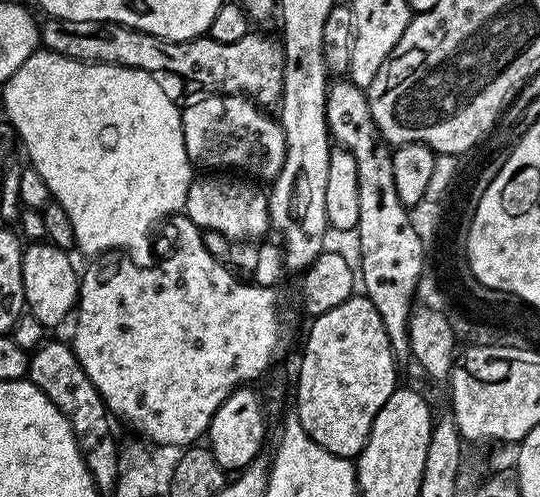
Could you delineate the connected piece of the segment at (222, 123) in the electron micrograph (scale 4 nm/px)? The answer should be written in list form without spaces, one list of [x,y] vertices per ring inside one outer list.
[[[209,94],[194,104],[184,106],[180,115],[186,156],[193,167],[204,172],[245,170],[257,174],[264,184],[271,184],[282,172],[286,160],[286,140],[279,121],[272,118],[251,98],[242,94]]]

